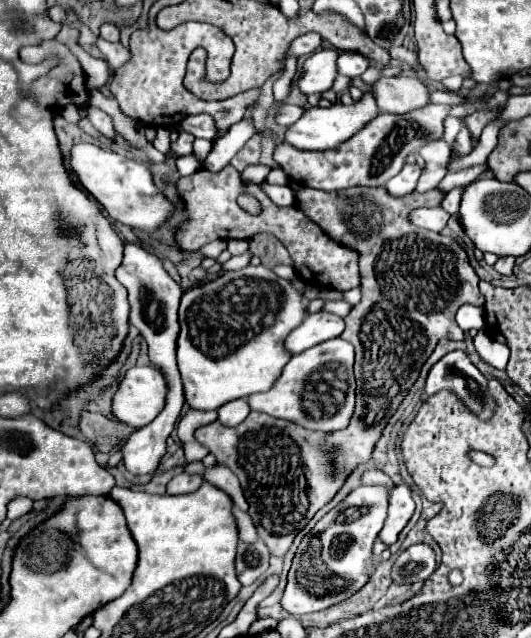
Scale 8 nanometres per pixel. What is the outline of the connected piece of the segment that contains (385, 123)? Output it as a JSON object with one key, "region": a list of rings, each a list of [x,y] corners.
{"region":[[[427,105],[405,115],[379,113],[353,139],[341,143],[337,149],[301,151],[297,147],[289,147],[289,143],[279,143],[275,147],[273,159],[287,173],[289,179],[319,191],[339,191],[359,185],[383,187],[391,177],[395,177],[403,169],[407,155],[443,137],[443,121],[449,115],[449,111],[449,105]]]}

